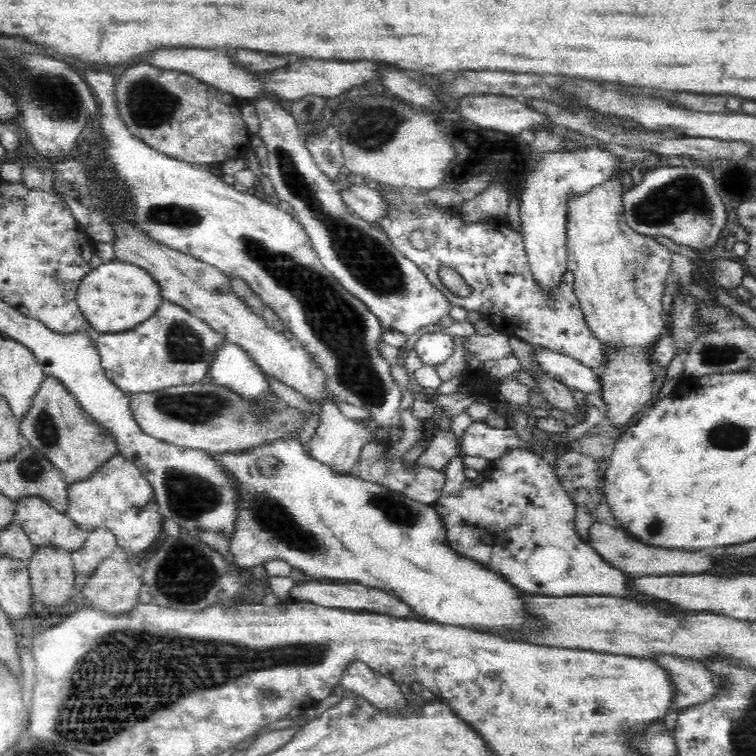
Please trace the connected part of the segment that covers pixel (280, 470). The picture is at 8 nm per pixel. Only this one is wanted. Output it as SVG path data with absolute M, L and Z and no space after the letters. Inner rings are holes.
M297 440L258 448L248 454L214 457L224 463L242 485L242 516L236 520L236 536L229 546L232 569L240 574L278 559L317 580L342 580L394 591L416 612L436 622L454 623L480 633L489 630L492 634L498 634L504 627L533 625L521 614L518 590L482 566L453 554L443 543L443 526L432 506L409 502L381 486L357 480L356 476L335 476L331 470L305 456Z

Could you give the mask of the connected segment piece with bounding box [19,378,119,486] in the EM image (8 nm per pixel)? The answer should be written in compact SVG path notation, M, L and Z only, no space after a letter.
M53 378L42 382L34 398L32 410L19 425L19 433L24 438L26 447L48 461L64 477L68 486L90 480L114 456L119 456L114 441L84 414L80 405Z

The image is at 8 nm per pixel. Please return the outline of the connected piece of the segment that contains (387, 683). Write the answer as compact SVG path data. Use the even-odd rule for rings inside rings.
M352 659L347 662L340 690L350 689L378 707L406 705L402 692L390 677L378 674L368 663Z

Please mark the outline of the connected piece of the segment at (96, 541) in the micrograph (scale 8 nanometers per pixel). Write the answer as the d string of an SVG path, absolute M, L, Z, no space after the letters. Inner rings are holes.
M100 529L87 533L84 548L72 554L76 574L90 579L90 576L96 574L100 564L109 560L118 549L120 549L119 544L113 532Z

